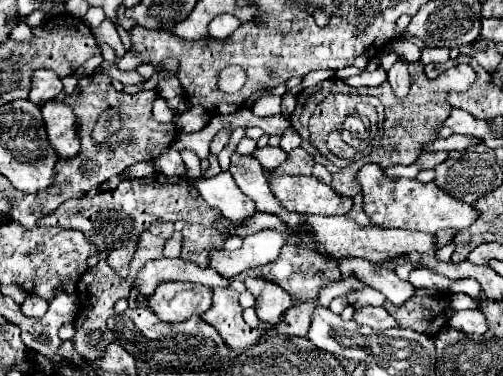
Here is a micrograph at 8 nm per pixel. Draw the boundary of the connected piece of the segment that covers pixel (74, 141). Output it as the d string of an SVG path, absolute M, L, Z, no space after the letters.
M50 100L42 106L42 116L48 130L48 140L60 158L72 158L80 150L76 116L64 102Z

